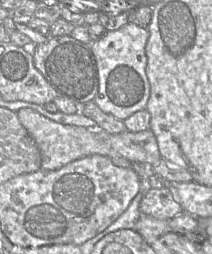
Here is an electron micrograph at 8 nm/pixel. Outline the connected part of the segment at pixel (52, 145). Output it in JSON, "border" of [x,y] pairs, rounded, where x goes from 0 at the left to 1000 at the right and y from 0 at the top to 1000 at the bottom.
{"border":[[[99,425],[80,457],[165,551],[193,598],[193,665],[226,673],[274,669],[377,622],[467,606],[491,614],[580,614],[623,638],[741,646],[764,618],[726,524],[703,508],[660,520],[590,520],[524,528],[467,496],[434,504],[358,492],[307,492],[259,480],[146,425]]]}

